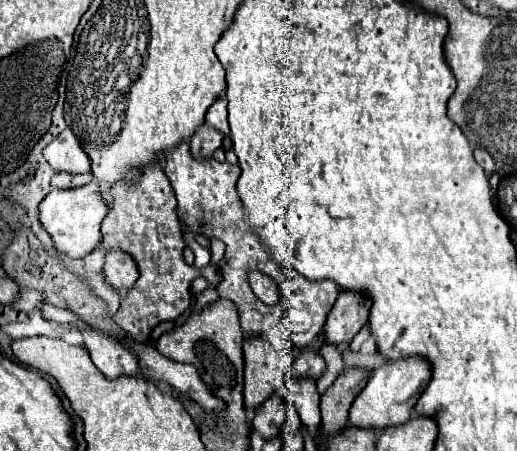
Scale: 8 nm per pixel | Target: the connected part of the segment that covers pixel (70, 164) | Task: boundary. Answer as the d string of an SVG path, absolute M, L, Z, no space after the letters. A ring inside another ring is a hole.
M65 129L61 135L57 135L57 139L43 149L43 155L55 173L65 171L77 175L77 173L89 173L91 169L89 157L81 149L79 139L73 135L71 129Z

